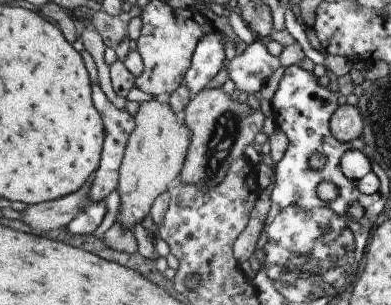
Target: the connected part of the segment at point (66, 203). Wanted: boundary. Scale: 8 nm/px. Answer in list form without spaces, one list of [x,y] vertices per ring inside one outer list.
[[[94,173],[76,191],[64,197],[37,204],[28,204],[25,208],[26,211],[20,212],[21,217],[24,217],[22,221],[28,223],[36,231],[48,231],[64,227],[76,217],[82,208],[89,204],[87,193],[93,179]]]

